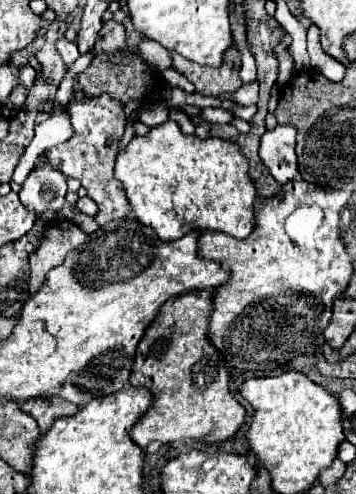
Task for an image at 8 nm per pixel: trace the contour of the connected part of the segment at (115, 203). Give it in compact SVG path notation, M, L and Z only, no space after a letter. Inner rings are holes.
M100 96L90 100L74 100L66 106L70 114L70 122L76 130L72 142L64 142L64 146L56 146L46 154L46 160L56 162L56 168L62 170L66 178L76 178L88 190L88 196L98 204L100 212L94 216L98 224L106 224L110 220L120 220L130 214L128 200L124 198L124 188L114 178L114 162L118 156L118 142L124 134L124 108L116 106L112 98Z

